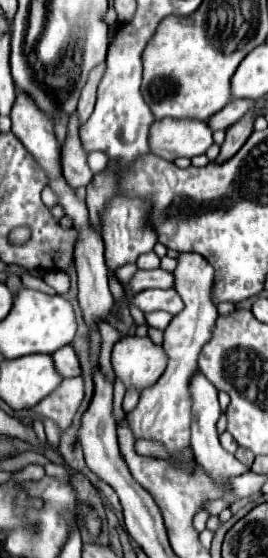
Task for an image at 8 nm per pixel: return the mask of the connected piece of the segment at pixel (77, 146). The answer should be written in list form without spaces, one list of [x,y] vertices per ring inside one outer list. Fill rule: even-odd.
[[[75,111],[69,118],[67,136],[62,148],[62,172],[72,188],[86,187],[93,178],[87,163],[87,154],[82,147],[79,136],[78,113]]]

